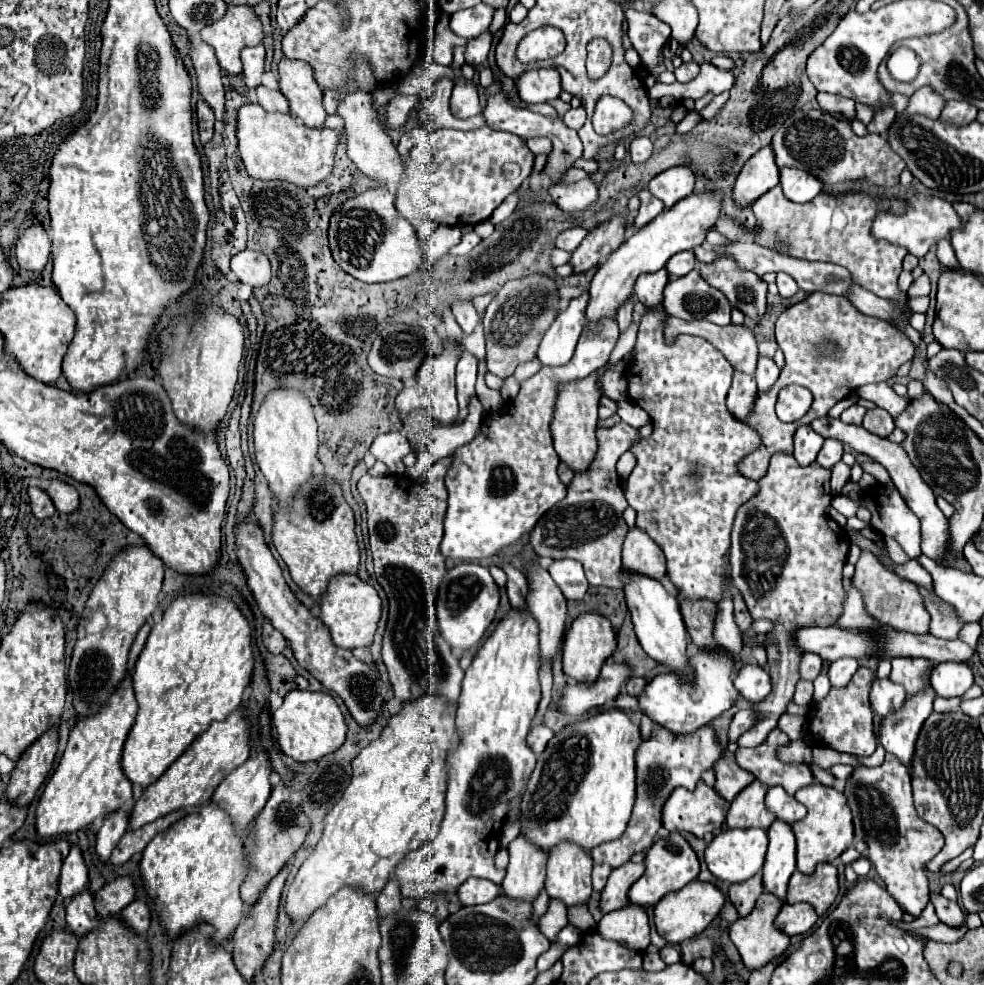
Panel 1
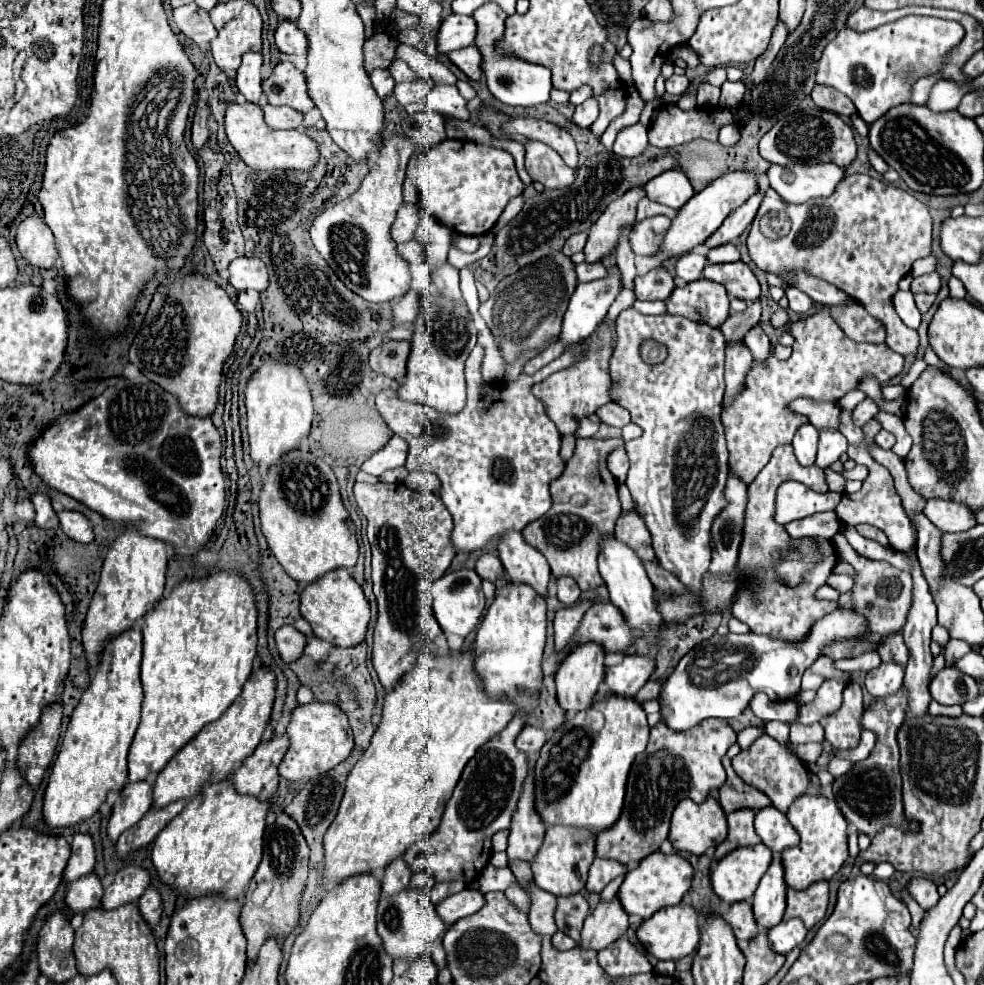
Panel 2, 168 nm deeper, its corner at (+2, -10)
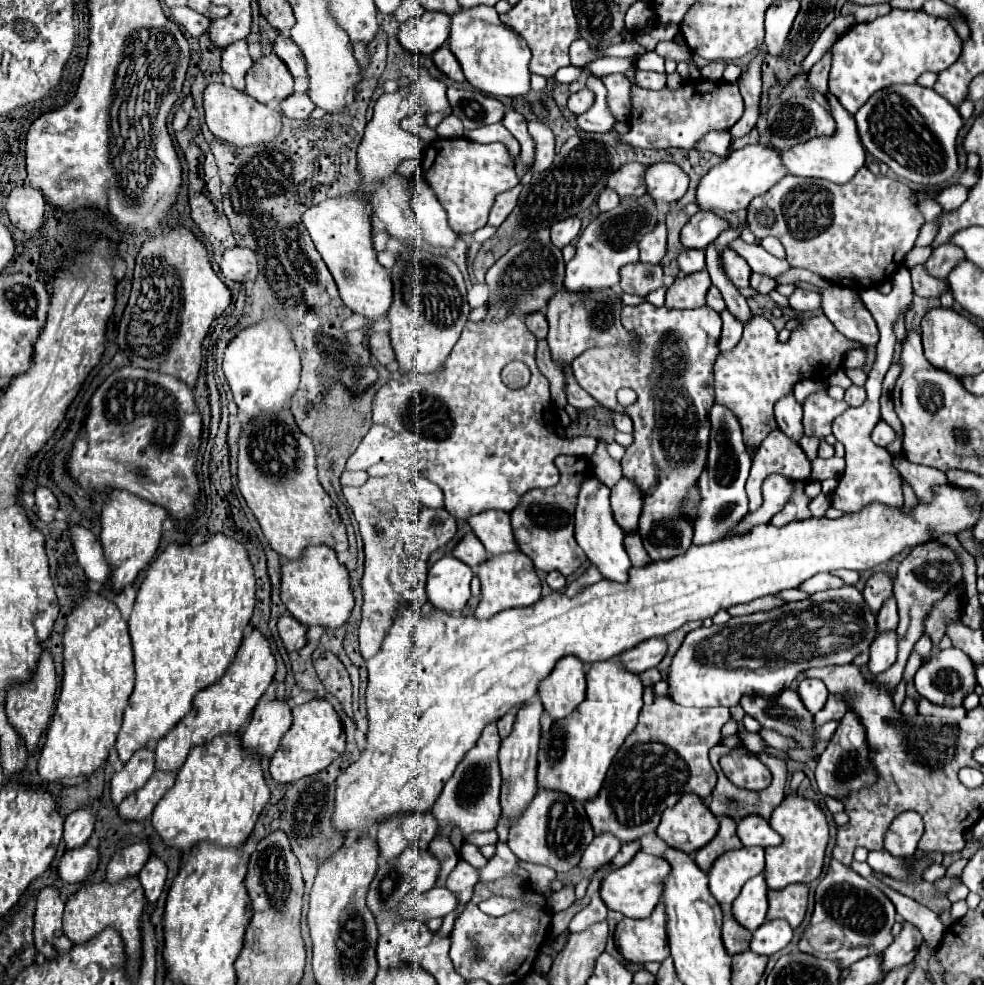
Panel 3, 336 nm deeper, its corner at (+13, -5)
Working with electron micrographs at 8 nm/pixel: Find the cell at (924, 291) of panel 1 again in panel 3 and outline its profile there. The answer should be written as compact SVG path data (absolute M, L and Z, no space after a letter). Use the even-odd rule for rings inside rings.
M947 243L947 245L935 247L933 253L931 253L931 257L925 261L923 267L925 267L925 271L927 271L929 275L933 275L933 277L947 277L949 271L951 271L961 259L965 259L965 257L961 255L961 251L957 251L957 247L953 247L951 243Z

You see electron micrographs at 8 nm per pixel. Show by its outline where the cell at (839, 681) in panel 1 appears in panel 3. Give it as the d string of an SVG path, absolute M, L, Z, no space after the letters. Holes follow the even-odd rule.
M803 679L798 686L799 696L805 707L816 714L825 706L829 694L825 684L819 679ZM807 683L807 687L805 687ZM807 693L807 697L805 697Z

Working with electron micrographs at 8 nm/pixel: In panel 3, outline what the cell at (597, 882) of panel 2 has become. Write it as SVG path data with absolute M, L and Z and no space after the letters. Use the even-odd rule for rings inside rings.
M599 835L585 849L585 853L581 857L581 863L579 863L579 869L595 873L603 865L611 863L611 859L619 853L619 849L621 849L621 843L619 843L617 837L613 837L613 835Z

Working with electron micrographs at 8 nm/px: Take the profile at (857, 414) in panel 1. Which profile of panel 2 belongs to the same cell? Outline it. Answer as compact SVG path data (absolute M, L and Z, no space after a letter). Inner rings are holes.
M864 400L864 402L860 402L856 408L854 408L854 412L852 412L852 416L854 416L854 422L856 422L856 426L864 426L872 416L876 416L880 410L878 410L878 406L876 406L876 402L874 400Z

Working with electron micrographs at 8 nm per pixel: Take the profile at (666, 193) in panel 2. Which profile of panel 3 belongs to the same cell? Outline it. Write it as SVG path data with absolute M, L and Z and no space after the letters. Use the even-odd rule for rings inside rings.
M655 163L647 167L645 183L657 203L673 203L685 195L689 177L675 163Z

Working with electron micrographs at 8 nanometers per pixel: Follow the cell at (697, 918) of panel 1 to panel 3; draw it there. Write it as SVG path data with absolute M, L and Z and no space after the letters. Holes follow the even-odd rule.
M659 903L645 919L623 919L615 929L615 943L623 957L631 963L663 961L669 957L667 943L667 913Z

